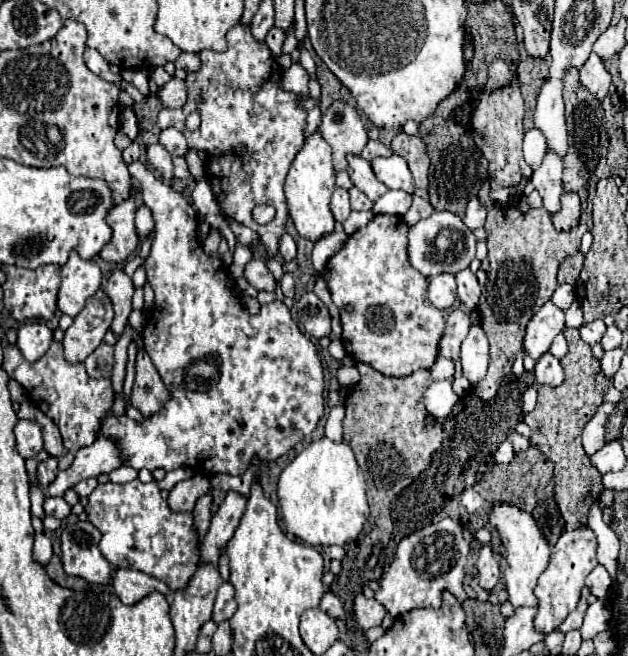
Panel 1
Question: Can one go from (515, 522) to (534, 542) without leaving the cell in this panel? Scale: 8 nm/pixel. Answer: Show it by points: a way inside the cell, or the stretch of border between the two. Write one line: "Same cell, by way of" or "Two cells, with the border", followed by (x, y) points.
Same cell, by way of (519, 536)

